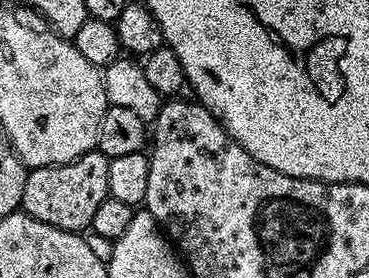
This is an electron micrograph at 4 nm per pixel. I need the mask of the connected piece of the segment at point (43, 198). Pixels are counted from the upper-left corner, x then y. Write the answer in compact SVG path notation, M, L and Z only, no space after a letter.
M93 150L68 164L31 169L26 186L22 186L20 208L30 218L38 218L38 222L46 222L58 230L80 234L91 229L94 213L109 197L108 162L109 157Z

